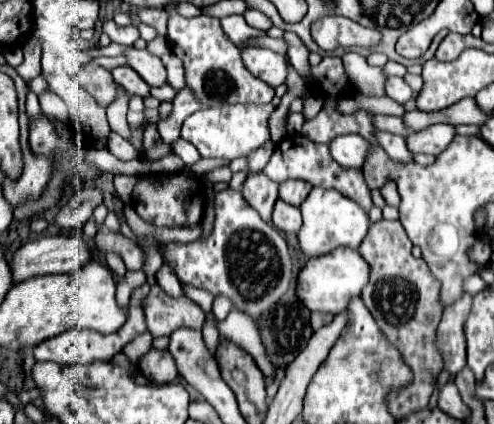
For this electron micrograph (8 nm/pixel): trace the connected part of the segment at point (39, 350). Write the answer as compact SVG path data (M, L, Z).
M143 283L141 287L135 287L133 293L131 293L131 303L129 303L129 315L127 315L127 321L125 325L111 333L111 335L99 335L97 331L87 331L87 329L69 329L57 337L51 337L43 343L39 343L35 349L33 349L33 355L37 361L53 361L57 365L89 365L89 363L95 363L95 361L109 361L115 353L123 351L123 347L135 339L139 333L147 331L147 325L145 325L145 317L143 317L143 299L147 297L149 293L149 283Z

